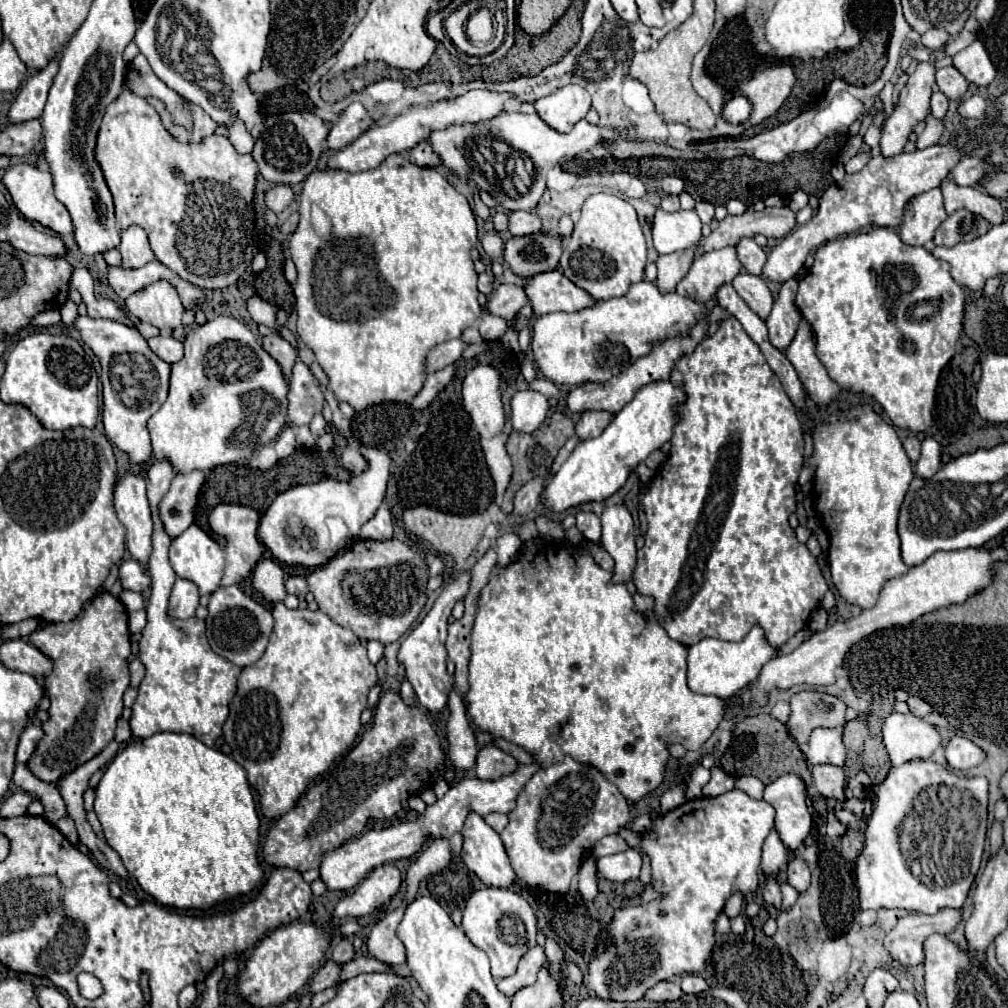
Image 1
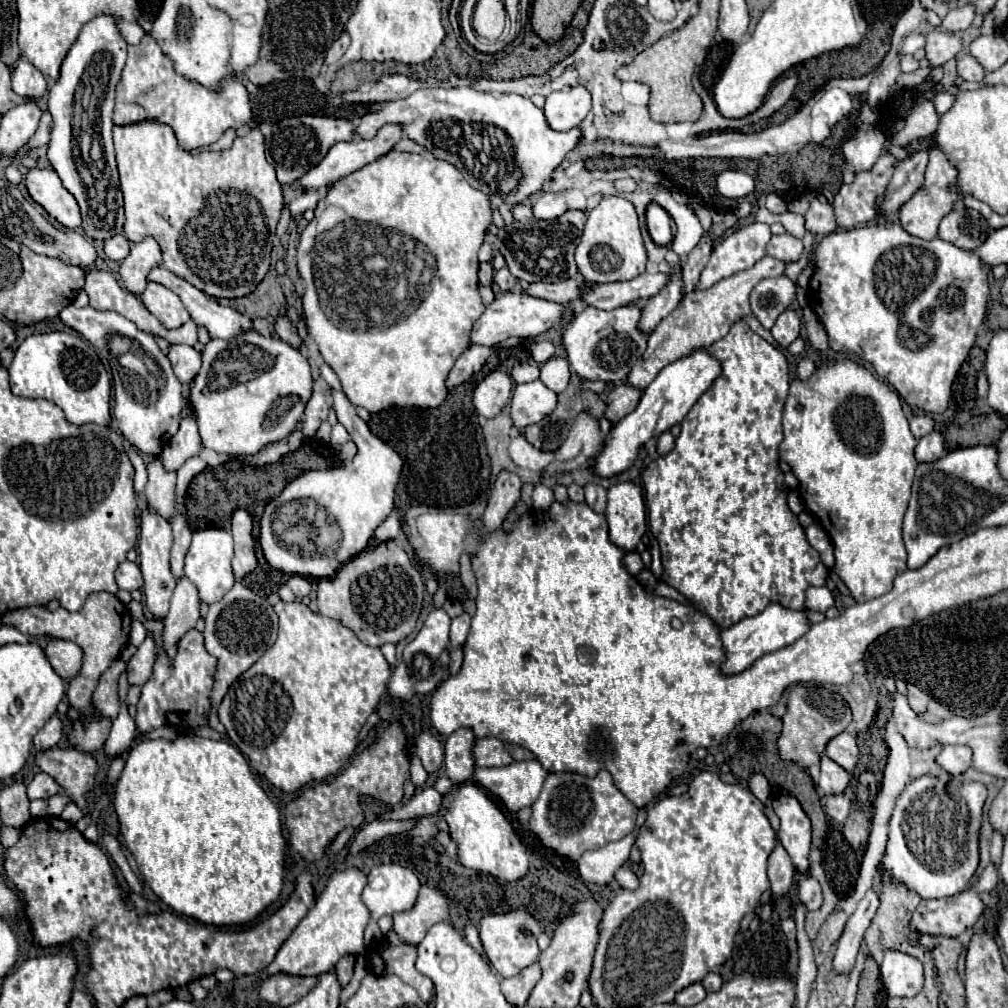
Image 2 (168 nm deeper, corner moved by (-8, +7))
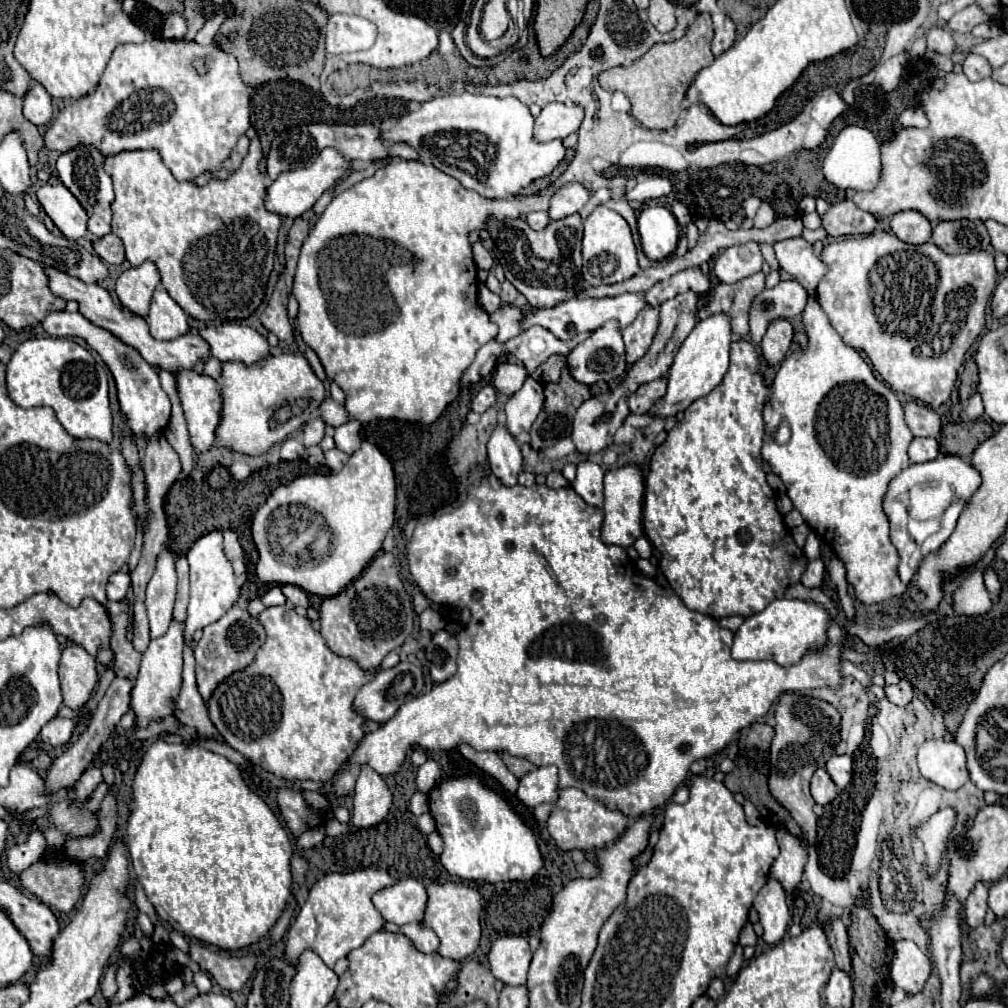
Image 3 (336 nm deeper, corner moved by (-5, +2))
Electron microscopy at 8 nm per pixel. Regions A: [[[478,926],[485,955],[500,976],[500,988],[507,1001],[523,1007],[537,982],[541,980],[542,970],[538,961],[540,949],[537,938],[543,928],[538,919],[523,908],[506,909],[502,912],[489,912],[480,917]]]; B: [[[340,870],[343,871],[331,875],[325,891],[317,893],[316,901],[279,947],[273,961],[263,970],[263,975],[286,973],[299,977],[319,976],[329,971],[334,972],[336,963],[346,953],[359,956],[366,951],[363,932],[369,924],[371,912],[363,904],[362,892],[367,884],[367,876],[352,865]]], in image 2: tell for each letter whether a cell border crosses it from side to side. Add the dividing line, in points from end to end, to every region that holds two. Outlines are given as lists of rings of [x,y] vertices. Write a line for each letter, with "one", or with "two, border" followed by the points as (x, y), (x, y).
A: two, border (537, 960), (535, 959), (513, 976), (500, 978)
B: one

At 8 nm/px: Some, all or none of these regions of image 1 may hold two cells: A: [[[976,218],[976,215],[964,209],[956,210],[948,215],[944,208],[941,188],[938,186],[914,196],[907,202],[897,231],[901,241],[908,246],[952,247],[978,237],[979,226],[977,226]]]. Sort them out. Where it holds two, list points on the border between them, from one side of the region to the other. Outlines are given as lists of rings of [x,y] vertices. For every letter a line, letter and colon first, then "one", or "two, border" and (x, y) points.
A: two, border (948, 215), (934, 230), (931, 240), (932, 245)

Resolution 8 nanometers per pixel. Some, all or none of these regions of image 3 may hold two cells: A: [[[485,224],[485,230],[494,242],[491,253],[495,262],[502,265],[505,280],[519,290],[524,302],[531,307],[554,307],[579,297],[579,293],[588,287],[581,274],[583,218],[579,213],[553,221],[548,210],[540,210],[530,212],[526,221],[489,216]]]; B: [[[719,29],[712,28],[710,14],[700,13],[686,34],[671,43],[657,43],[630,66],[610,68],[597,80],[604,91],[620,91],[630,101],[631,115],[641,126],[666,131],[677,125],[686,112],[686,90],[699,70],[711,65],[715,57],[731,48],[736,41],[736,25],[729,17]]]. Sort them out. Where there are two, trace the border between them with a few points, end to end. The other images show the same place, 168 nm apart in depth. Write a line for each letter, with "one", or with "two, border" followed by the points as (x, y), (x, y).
A: two, border (552, 220), (541, 230), (534, 229), (525, 222)
B: two, border (715, 30), (710, 42), (710, 50), (715, 56)

